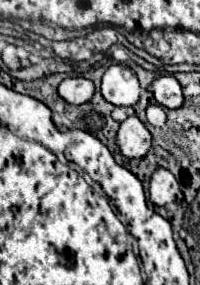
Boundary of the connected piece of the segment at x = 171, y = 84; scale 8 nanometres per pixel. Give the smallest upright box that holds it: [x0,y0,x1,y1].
[153,76,183,108]

